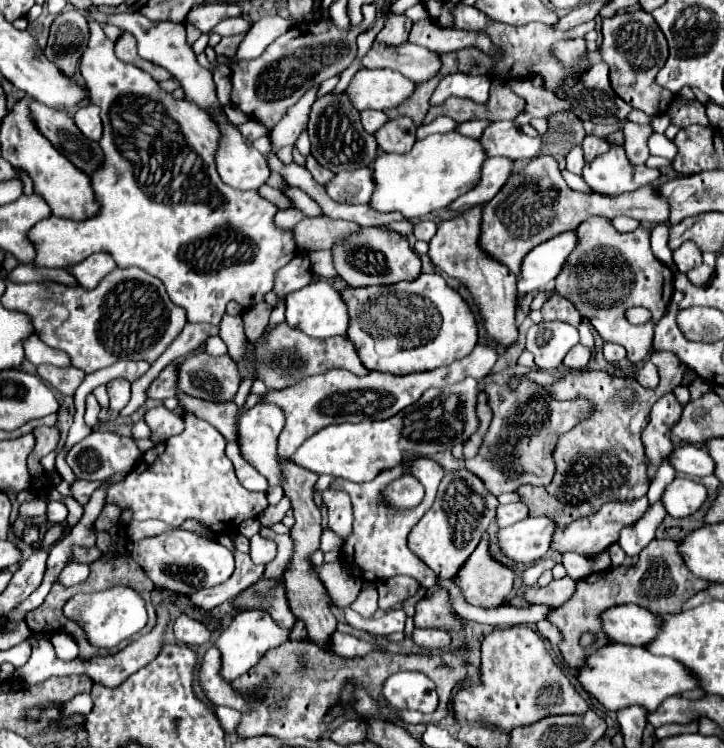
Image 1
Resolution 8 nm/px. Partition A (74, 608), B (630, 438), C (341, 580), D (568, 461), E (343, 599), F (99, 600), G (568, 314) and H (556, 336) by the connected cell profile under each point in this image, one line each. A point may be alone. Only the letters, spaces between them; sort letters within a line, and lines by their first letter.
A F
B D
C E
G
H

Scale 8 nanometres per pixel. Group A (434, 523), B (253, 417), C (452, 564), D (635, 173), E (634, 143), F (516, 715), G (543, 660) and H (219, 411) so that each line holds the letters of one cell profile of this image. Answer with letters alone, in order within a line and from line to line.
A C
B
D
E
F G
H

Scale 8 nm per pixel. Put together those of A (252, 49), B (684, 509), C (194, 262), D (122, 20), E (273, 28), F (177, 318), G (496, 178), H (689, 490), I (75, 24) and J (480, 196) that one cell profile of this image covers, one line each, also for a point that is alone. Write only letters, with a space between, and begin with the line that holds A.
A E
B H
C
D
F
G J
I

